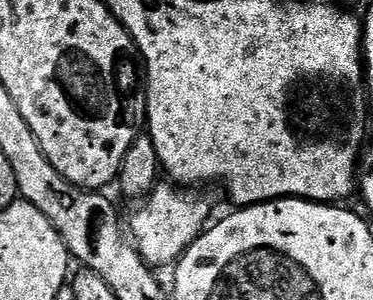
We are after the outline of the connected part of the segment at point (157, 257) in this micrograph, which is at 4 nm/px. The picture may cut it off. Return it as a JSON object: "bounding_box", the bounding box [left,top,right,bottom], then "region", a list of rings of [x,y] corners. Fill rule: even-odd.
{"bounding_box":[128,181,211,268],"region":[[[170,181],[159,182],[154,190],[141,200],[142,208],[131,217],[130,223],[128,219],[128,231],[132,236],[133,246],[137,247],[138,254],[151,268],[169,268],[177,264],[182,254],[198,240],[199,235],[211,222],[209,201],[194,191],[197,190],[183,189]]]}

